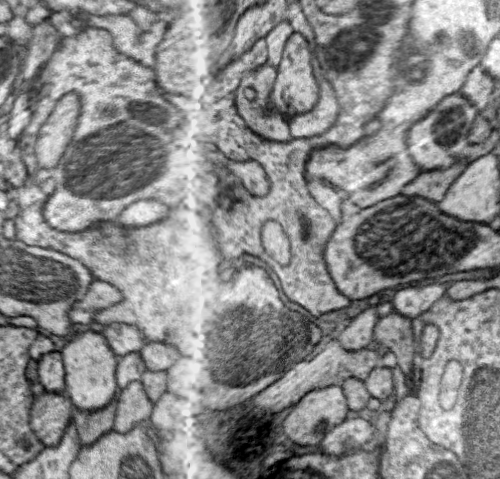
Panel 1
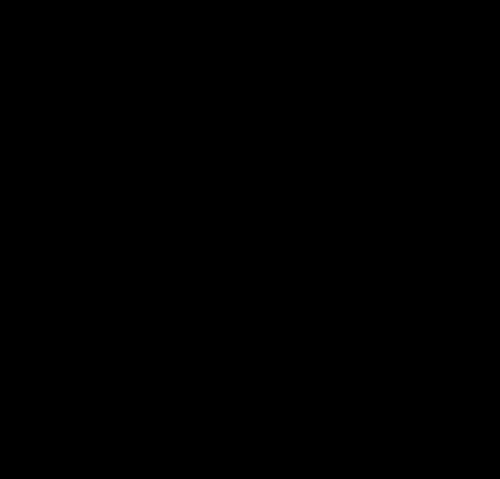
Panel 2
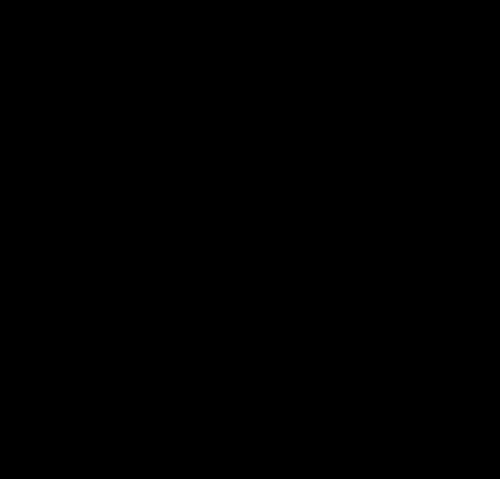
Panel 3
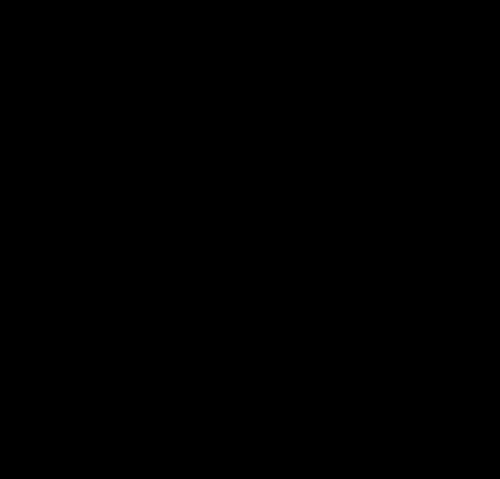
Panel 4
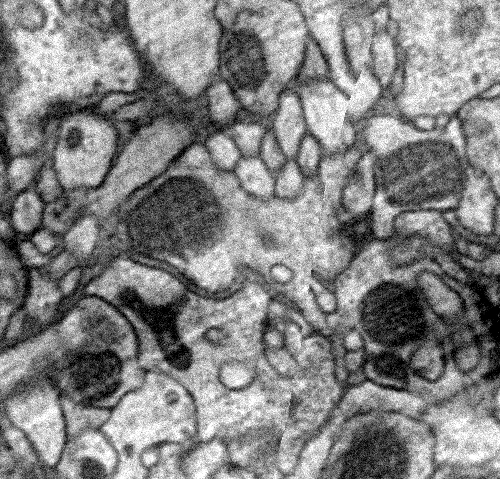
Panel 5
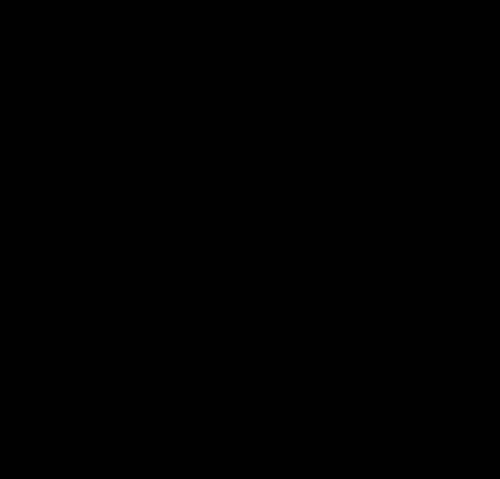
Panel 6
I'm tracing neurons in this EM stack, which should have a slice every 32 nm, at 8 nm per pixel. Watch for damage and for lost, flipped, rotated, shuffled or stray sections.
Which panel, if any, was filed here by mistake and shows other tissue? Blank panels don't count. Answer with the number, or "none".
none

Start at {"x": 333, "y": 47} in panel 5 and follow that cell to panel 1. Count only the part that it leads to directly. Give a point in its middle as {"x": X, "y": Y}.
{"x": 49, "y": 477}

